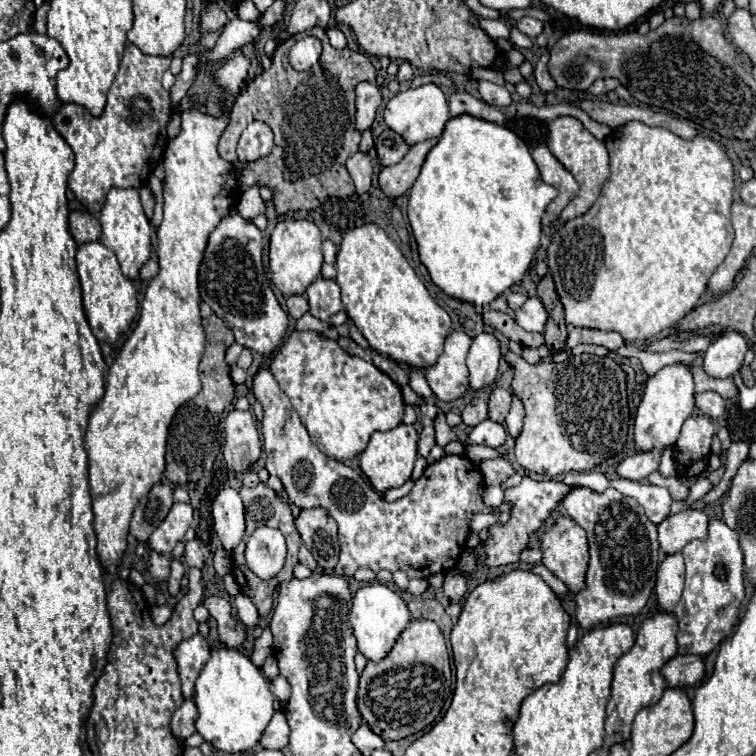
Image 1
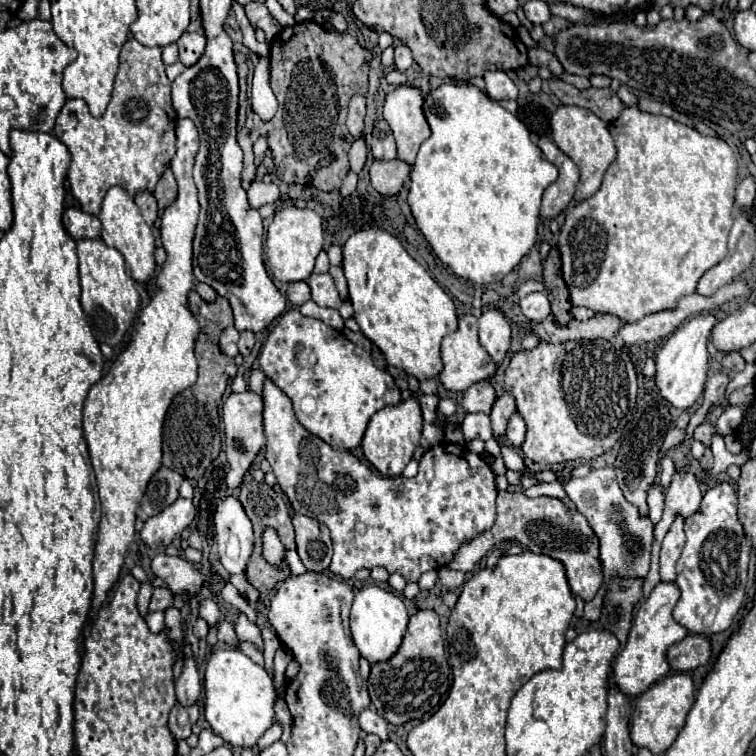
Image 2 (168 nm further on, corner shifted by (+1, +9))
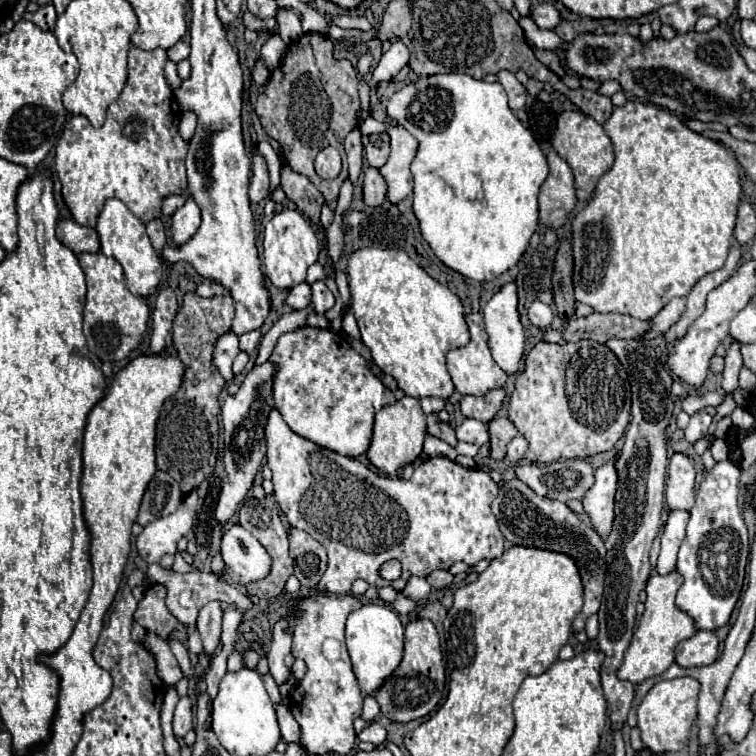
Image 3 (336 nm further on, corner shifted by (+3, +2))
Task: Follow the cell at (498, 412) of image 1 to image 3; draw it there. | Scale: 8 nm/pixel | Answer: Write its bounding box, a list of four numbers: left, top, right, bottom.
[488,414,518,460]

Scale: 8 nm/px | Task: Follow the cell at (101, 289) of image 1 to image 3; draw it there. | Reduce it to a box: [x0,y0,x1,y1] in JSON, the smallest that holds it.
[80,254,148,362]

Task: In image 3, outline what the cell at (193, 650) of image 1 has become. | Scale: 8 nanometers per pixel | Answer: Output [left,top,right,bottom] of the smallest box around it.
[174,698,194,736]

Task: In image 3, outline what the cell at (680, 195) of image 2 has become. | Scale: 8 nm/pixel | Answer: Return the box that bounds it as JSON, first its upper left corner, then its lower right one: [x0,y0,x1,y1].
[572,100,740,318]

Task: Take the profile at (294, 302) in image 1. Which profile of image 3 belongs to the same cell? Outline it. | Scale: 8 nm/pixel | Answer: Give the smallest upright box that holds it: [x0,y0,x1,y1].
[286,282,310,310]

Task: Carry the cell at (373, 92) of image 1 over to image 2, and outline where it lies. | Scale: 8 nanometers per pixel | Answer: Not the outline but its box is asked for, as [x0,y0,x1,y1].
[348,95,366,139]

